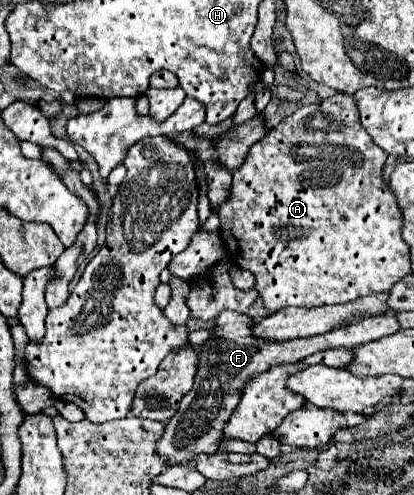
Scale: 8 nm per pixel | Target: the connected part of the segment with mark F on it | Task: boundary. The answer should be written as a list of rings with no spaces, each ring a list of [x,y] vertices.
[[[222,312],[216,318],[214,328],[210,330],[212,336],[198,350],[198,368],[194,376],[194,386],[182,398],[186,400],[186,408],[182,412],[176,412],[174,418],[166,424],[164,438],[158,444],[160,456],[164,456],[170,464],[192,462],[192,456],[200,452],[216,452],[218,442],[224,436],[224,426],[228,424],[232,410],[236,410],[236,406],[240,404],[240,398],[248,380],[254,380],[256,376],[268,372],[276,364],[300,362],[322,350],[354,348],[370,340],[396,334],[398,320],[392,314],[384,314],[384,316],[374,316],[368,320],[358,320],[358,322],[334,328],[332,332],[326,332],[326,334],[282,340],[282,342],[260,340],[252,334],[252,328],[254,328],[254,322],[246,314]]]

